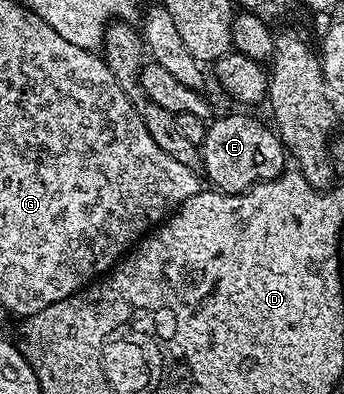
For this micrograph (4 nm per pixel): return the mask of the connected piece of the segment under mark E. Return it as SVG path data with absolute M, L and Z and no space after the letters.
M244 112L218 116L208 124L208 133L202 145L202 172L206 180L208 175L208 180L212 183L209 185L213 189L221 192L244 192L250 185L273 180L285 171L286 149L267 123L264 125L262 121L255 120Z

